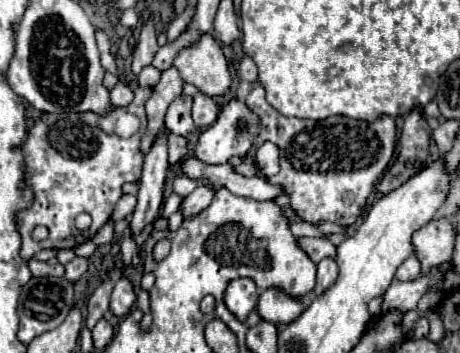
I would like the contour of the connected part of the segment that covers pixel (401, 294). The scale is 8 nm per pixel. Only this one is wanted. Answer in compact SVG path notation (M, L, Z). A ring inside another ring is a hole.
M432 268L426 276L414 282L398 282L394 280L386 294L382 296L382 314L384 310L416 310L416 304L424 292L428 292L428 286L434 284L436 288L440 286L442 272L438 268Z

